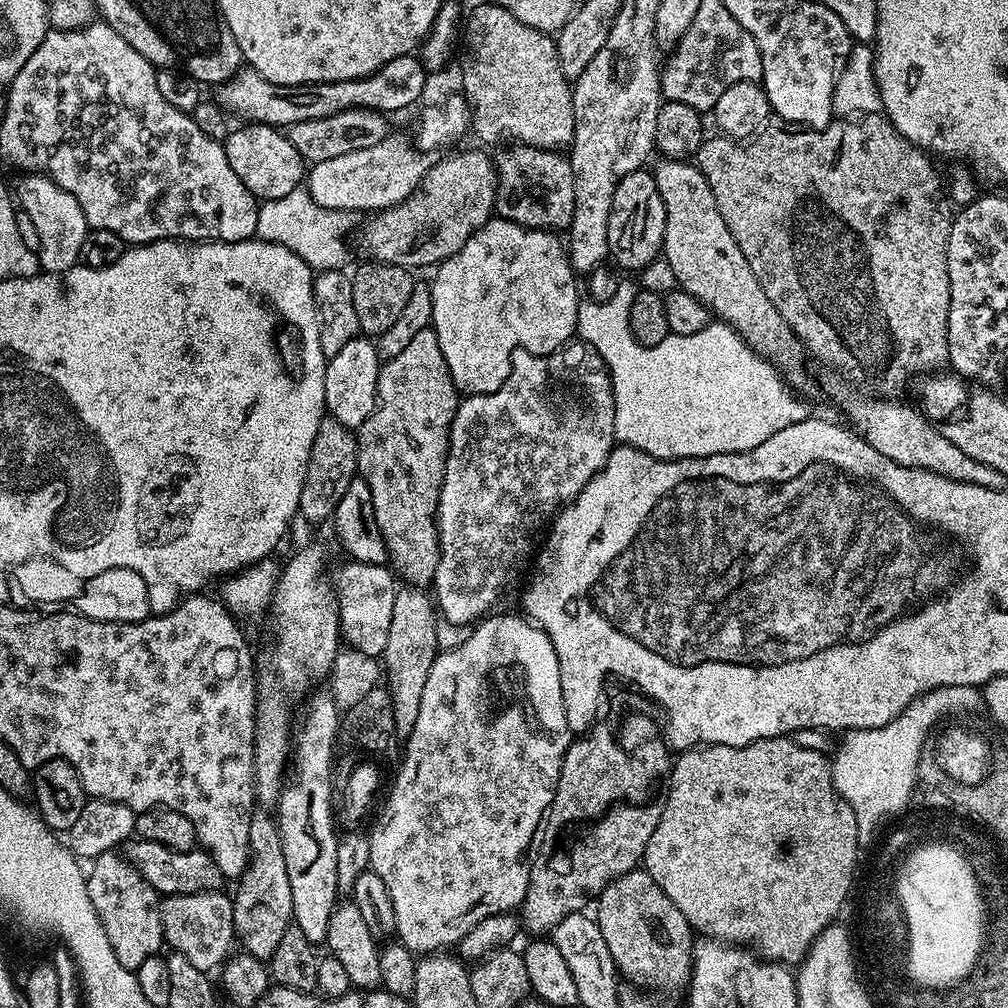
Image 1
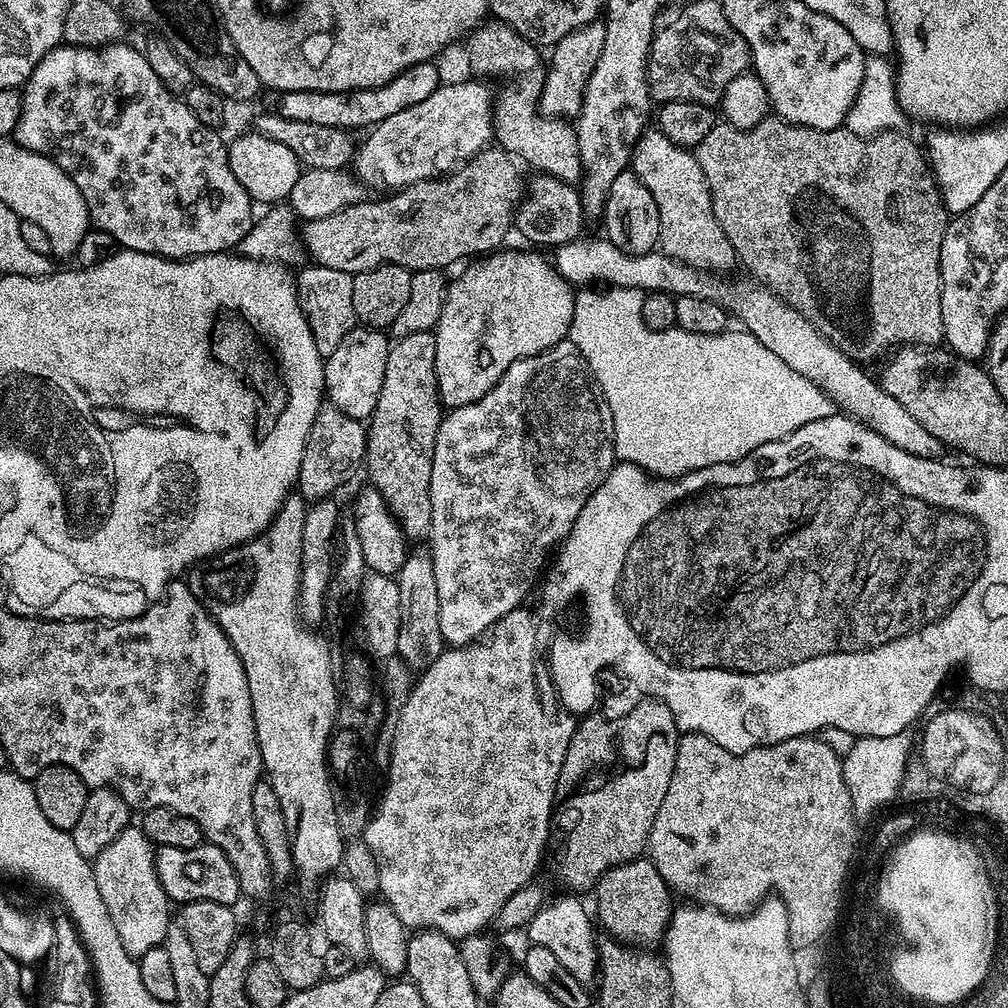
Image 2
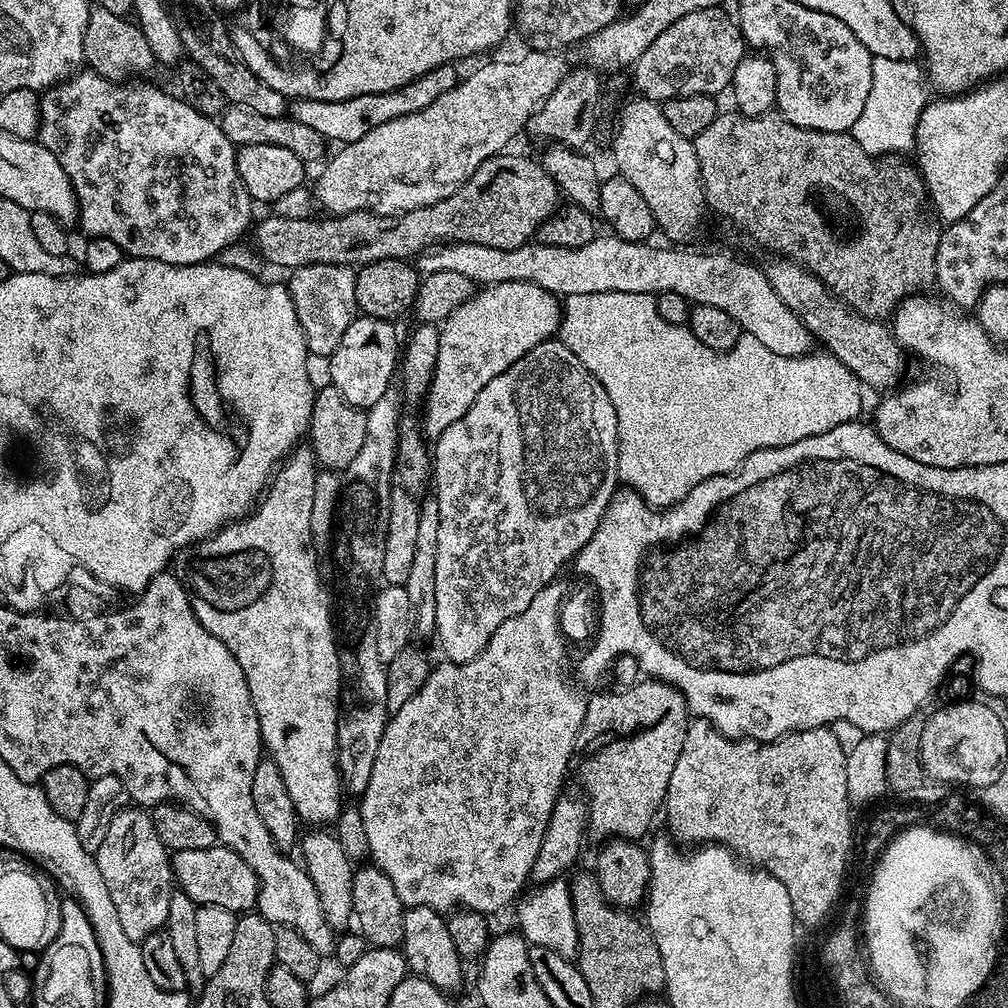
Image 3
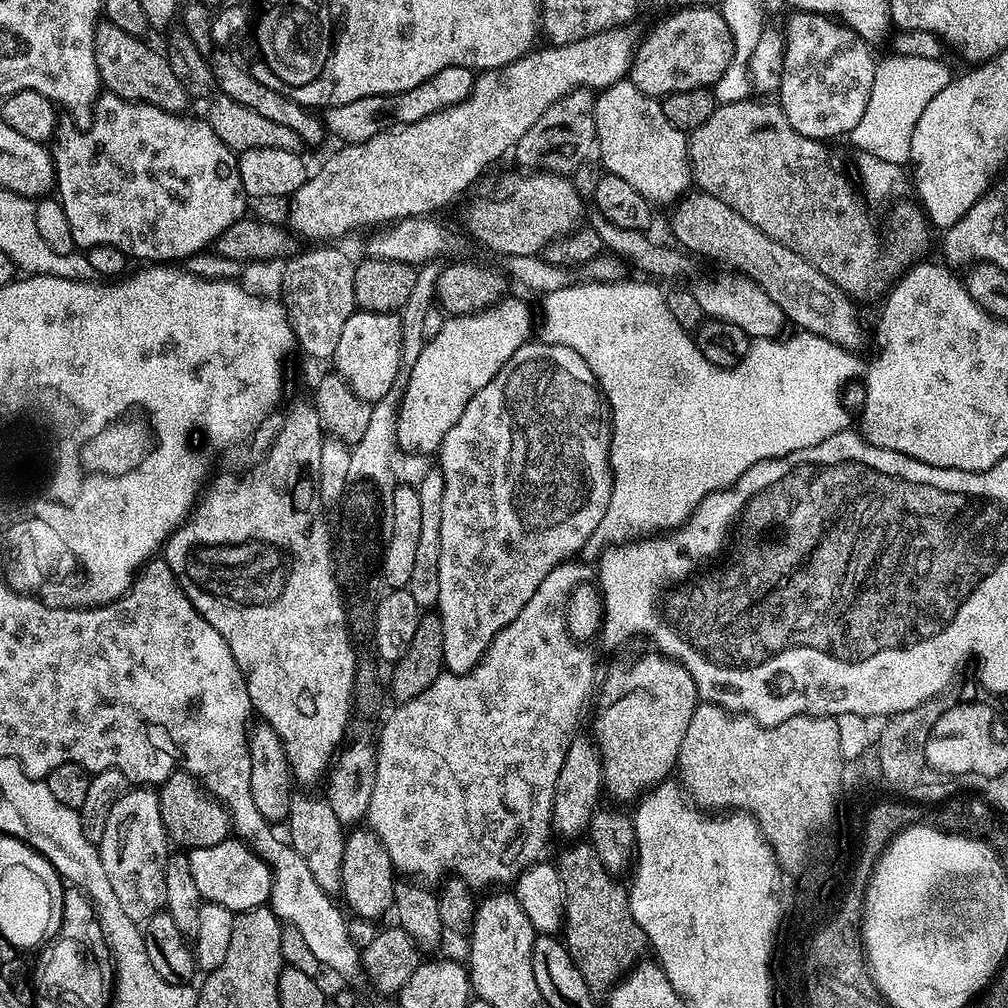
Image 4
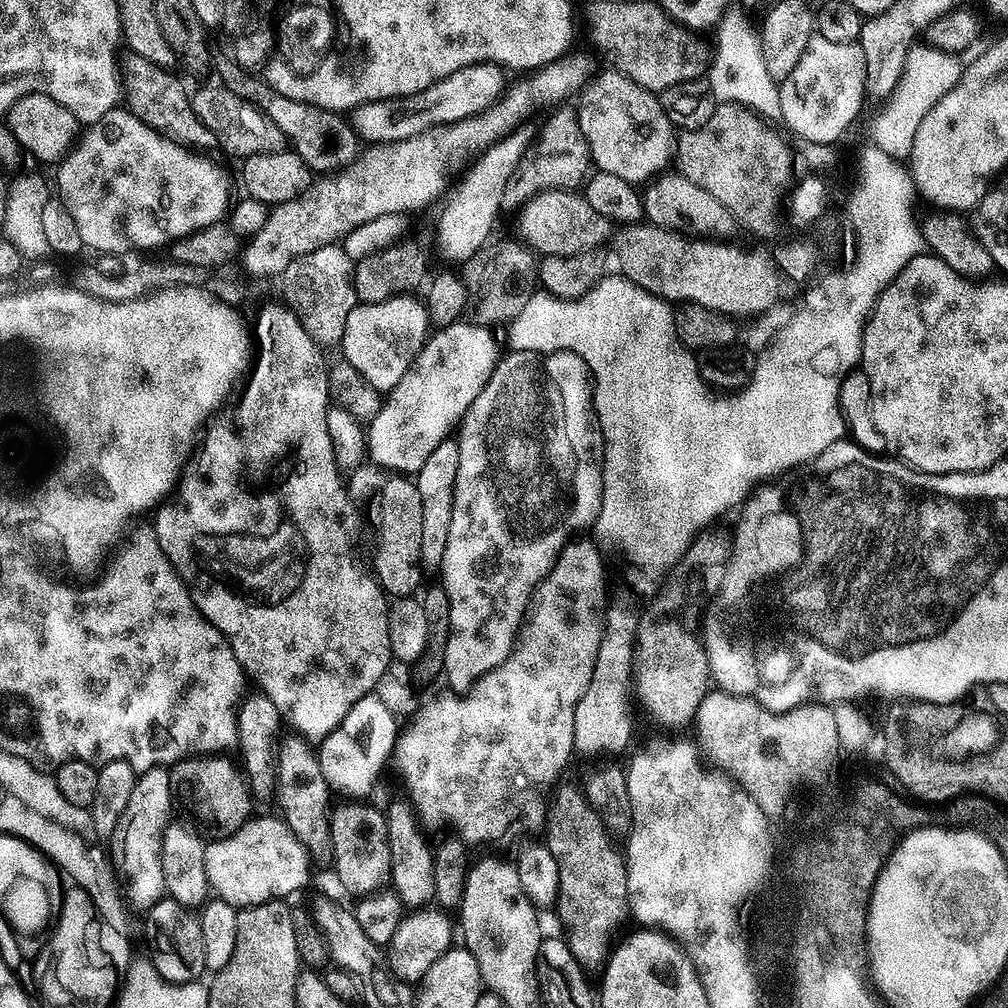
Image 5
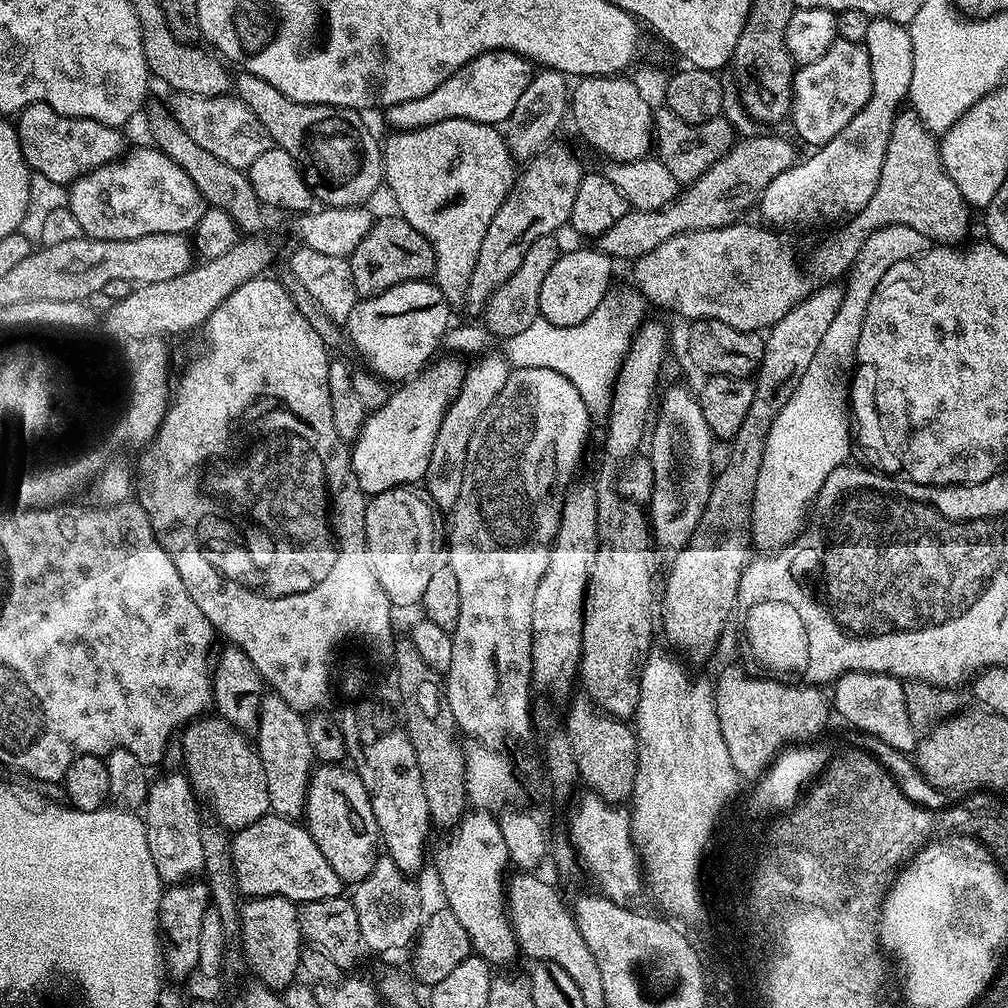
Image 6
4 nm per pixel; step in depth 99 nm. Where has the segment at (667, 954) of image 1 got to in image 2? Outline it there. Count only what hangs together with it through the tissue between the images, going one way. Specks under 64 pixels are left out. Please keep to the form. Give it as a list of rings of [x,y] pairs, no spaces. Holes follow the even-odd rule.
[[[637,858],[606,870],[596,883],[594,895],[599,927],[604,927],[609,937],[633,946],[656,946],[661,943],[674,911],[674,896],[651,859]]]

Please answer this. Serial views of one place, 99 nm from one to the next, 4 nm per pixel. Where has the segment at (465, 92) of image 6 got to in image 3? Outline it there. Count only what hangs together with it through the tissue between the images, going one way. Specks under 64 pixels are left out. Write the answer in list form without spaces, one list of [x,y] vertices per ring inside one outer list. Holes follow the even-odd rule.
[[[443,64],[418,78],[414,78],[406,86],[402,86],[394,92],[383,92],[382,94],[362,94],[345,100],[326,102],[325,100],[298,100],[293,99],[290,104],[291,119],[310,126],[310,130],[318,130],[318,134],[324,137],[325,141],[337,140],[337,145],[353,144],[374,126],[382,126],[382,122],[390,122],[394,118],[402,118],[406,114],[414,114],[418,110],[426,110],[430,102],[442,98],[442,94],[449,92],[456,87],[458,77],[452,64]]]

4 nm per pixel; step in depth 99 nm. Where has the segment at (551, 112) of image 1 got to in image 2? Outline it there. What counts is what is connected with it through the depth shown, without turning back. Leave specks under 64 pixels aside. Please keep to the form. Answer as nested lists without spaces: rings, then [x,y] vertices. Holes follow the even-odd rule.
[[[488,20],[477,25],[467,37],[466,47],[470,56],[471,70],[475,77],[488,78],[484,76],[511,74],[513,78],[508,87],[501,93],[497,93],[494,102],[493,137],[495,143],[513,156],[519,159],[524,158],[528,163],[536,166],[537,171],[545,175],[558,177],[559,180],[570,185],[579,183],[583,177],[583,168],[575,127],[565,119],[543,116],[539,112],[541,92],[547,76],[545,65],[542,66],[542,58],[538,52],[539,47],[529,38],[517,32],[509,23],[497,20]]]

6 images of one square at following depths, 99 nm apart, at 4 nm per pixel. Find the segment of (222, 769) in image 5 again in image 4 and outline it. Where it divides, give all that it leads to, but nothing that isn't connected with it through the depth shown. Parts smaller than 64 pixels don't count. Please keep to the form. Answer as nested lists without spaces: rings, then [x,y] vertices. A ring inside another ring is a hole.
[[[177,770],[159,785],[161,816],[167,837],[173,845],[184,850],[218,846],[218,842],[229,839],[234,825],[223,801],[204,786],[199,776]]]

